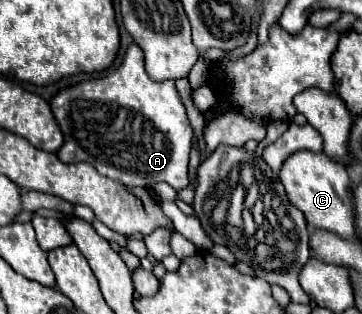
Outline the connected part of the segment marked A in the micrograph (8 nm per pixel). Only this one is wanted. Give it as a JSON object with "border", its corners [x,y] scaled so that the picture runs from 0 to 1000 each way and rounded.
{"border":[[[365,137],[343,175],[337,207],[293,245],[249,252],[215,264],[210,277],[188,277],[166,290],[144,315],[144,360],[177,424],[177,462],[160,481],[166,513],[177,519],[249,519],[271,551],[304,564],[309,576],[331,576],[348,596],[398,596],[414,602],[431,583],[464,583],[486,608],[519,589],[519,487],[530,404],[514,373],[514,347],[497,322],[481,258],[431,264],[409,245],[398,220],[398,169]]]}

